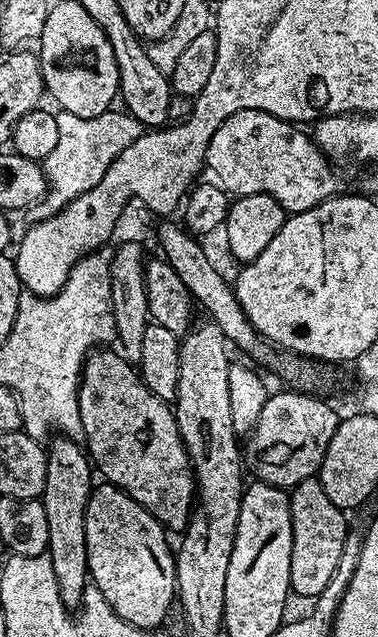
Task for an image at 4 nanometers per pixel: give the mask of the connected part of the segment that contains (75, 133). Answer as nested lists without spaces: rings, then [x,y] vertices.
[[[124,109],[107,110],[100,119],[80,119],[61,111],[59,119],[59,141],[43,160],[47,190],[39,202],[28,207],[29,223],[55,217],[63,208],[71,205],[75,197],[87,193],[87,189],[95,189],[95,185],[103,181],[103,173],[107,173],[111,161],[115,161],[115,157],[119,157],[127,145],[134,143],[143,134],[141,122]]]

